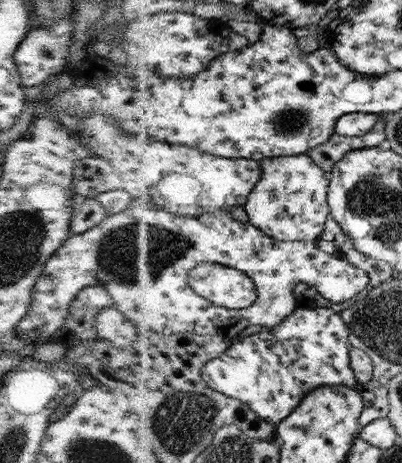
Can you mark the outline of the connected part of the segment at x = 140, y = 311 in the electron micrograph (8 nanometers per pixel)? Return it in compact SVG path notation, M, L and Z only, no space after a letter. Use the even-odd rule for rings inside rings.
M140 202L136 206L131 206L122 210L120 213L107 214L107 216L96 226L84 233L73 234L66 238L66 241L62 243L61 247L54 252L54 255L50 257L50 260L44 265L41 276L38 277L33 287L31 306L29 312L22 318L22 321L18 322L16 326L16 333L19 338L22 338L26 343L30 344L42 344L49 343L49 338L56 333L56 331L64 330L69 315L69 305L74 301L77 293L82 291L88 286L104 286L108 293L113 299L114 305L130 320L134 325L140 325L140 330L154 330L161 334L172 335L175 333L186 333L186 332L199 332L200 334L206 335L223 335L228 340L232 337L240 336L250 325L263 325L265 329L272 329L278 327L281 323L284 323L290 315L296 311L296 297L294 297L294 287L298 283L309 283L315 286L321 294L329 300L335 301L337 304L344 303L344 301L350 301L354 299L356 295L360 295L362 291L368 289L370 285L370 275L368 271L364 271L360 267L354 266L351 262L346 259L341 259L327 253L326 250L321 248L319 240L314 241L286 241L279 240L278 238L272 237L265 231L262 231L257 225L254 225L251 221L243 223L234 219L229 211L222 211L216 213L207 213L200 217L194 216L183 216L172 212L163 214L160 210L152 208L146 205L144 202ZM204 263L218 263L226 266L233 266L235 269L240 269L242 272L252 276L257 281L260 296L256 304L248 309L240 309L231 311L228 308L218 307L214 305L213 301L202 297L196 289L190 285L190 276L194 269L197 269L201 264Z

